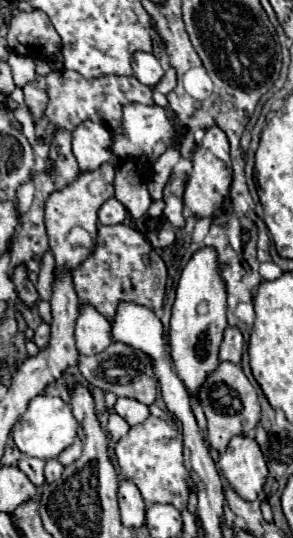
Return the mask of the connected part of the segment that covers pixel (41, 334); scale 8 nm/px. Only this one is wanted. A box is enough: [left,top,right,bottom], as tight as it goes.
[34,324,50,350]

